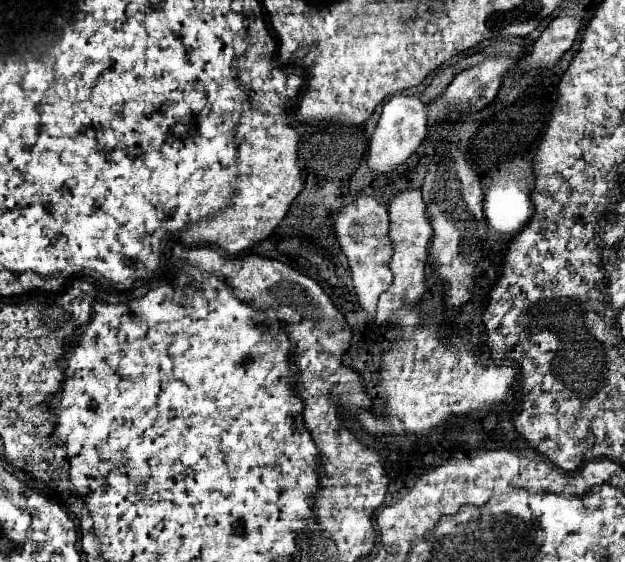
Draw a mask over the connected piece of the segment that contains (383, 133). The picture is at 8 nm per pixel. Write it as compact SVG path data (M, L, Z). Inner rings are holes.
M394 96L384 104L384 110L380 114L378 126L370 138L370 148L368 148L368 166L376 174L386 174L392 172L396 166L404 164L416 148L422 144L426 136L426 104L420 102L418 98L402 98Z

